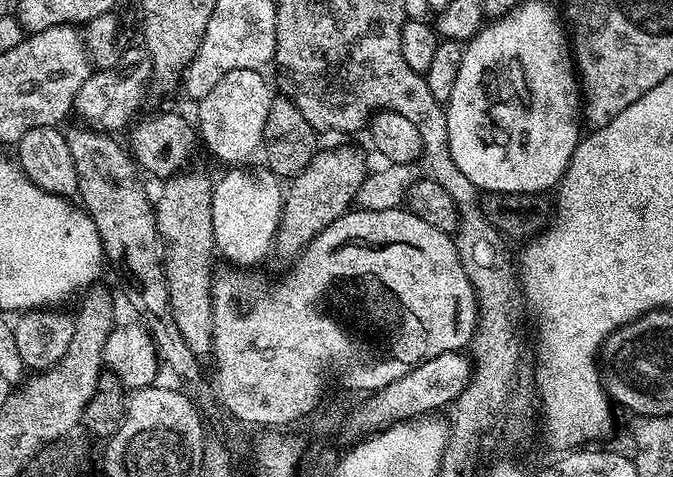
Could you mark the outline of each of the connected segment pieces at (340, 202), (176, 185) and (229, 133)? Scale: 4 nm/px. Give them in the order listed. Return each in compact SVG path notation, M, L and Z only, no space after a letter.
M350 146L319 149L311 162L291 179L286 188L282 203L276 239L273 240L274 252L282 258L294 260L332 221L336 221L355 201L356 192L368 173L368 166L362 155Z
M181 170L167 177L164 188L156 198L154 211L156 213L157 237L163 244L162 266L169 294L170 312L173 322L180 331L182 342L199 358L207 357L212 351L213 344L213 314L212 314L212 273L210 260L215 253L213 238L213 196L214 182L200 170Z
M254 68L230 70L214 88L198 101L200 108L200 124L198 136L214 155L225 160L225 165L236 166L248 162L252 155L261 151L264 143L264 127L266 114L270 114L270 106L274 92L268 89L264 81L263 71Z

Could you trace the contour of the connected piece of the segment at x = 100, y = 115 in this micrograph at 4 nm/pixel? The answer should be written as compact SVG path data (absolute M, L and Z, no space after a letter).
M125 47L120 53L120 60L113 68L102 68L93 71L92 75L82 82L82 90L78 90L74 105L75 115L80 115L85 125L98 132L109 134L119 133L119 128L125 128L133 121L144 100L144 88L149 87L152 76L152 63L148 57L148 49Z

